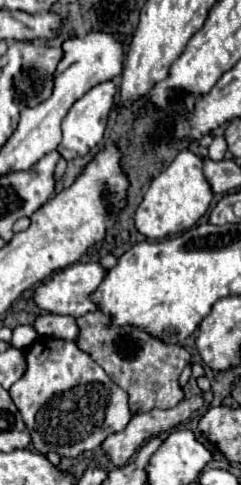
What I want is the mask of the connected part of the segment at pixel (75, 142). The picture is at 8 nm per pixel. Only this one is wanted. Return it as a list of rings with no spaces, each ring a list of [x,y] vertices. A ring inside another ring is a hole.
[[[105,81],[99,83],[95,87],[91,87],[81,99],[77,99],[73,103],[73,107],[67,111],[65,119],[63,119],[63,141],[59,143],[57,151],[69,161],[75,157],[85,157],[91,149],[95,149],[99,145],[99,141],[103,139],[103,131],[107,125],[107,117],[109,111],[113,107],[113,95],[115,95],[115,83],[113,81]]]

